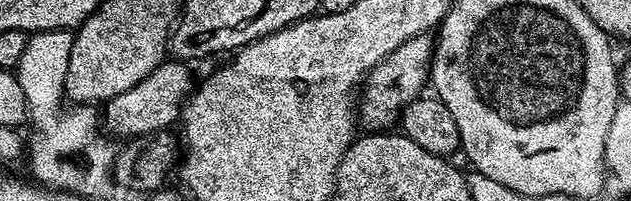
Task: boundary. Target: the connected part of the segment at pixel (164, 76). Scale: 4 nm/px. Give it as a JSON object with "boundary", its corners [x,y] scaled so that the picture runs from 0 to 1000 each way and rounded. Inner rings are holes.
{"boundary":[[[258,299],[239,368],[222,398],[222,418],[209,418],[203,458],[190,458],[190,478],[166,512],[158,567],[166,662],[182,692],[204,697],[274,632],[274,607],[277,622],[284,602],[288,512],[304,448],[301,348],[295,328],[300,323],[288,299]]]}

